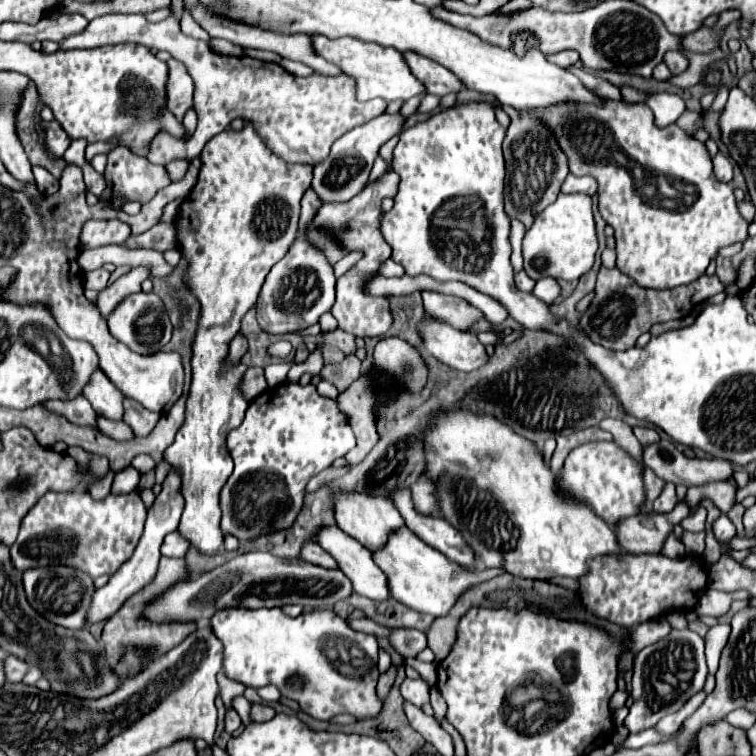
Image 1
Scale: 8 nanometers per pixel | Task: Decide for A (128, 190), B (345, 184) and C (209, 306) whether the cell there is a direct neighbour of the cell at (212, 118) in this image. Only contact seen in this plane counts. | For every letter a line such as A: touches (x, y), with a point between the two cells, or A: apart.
A: touches (155, 163)
B: touches (346, 132)
C: touches (273, 149)

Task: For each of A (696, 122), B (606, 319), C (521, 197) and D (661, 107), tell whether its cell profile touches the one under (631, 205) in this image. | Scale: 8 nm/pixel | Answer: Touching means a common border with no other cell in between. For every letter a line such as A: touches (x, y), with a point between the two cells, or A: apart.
A: touches (683, 131)
B: touches (655, 288)
C: touches (555, 137)
D: touches (653, 120)

